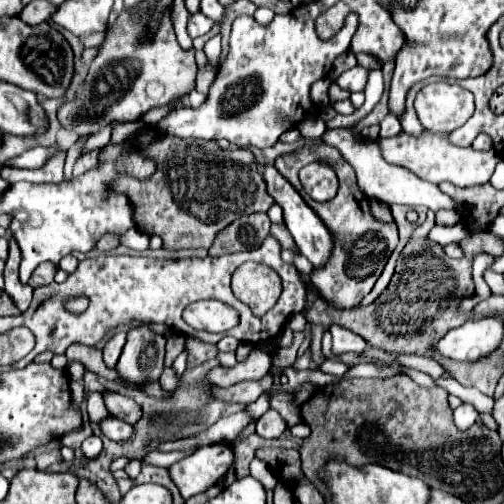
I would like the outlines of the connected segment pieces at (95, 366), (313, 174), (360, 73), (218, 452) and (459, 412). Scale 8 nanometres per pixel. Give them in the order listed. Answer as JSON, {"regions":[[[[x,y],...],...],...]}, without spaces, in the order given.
{"regions":[[[[75,344],[73,348],[67,348],[65,356],[67,356],[67,360],[79,360],[79,362],[81,362],[81,364],[83,364],[83,366],[89,370],[89,372],[97,374],[99,378],[119,382],[117,370],[105,368],[105,362],[101,360],[101,350],[97,350],[97,348],[89,348],[89,346]]],[[[317,162],[307,164],[299,170],[299,180],[303,184],[303,190],[313,198],[313,200],[331,200],[334,198],[339,181],[336,173],[327,166],[321,166]]],[[[355,66],[351,70],[345,70],[341,76],[335,78],[335,84],[343,90],[349,90],[349,92],[359,92],[363,90],[365,86],[365,80],[367,80],[367,68],[363,66]]],[[[211,444],[175,462],[167,470],[173,484],[179,488],[181,496],[187,500],[215,486],[219,478],[227,472],[231,462],[233,462],[233,452],[229,444]]],[[[461,404],[459,408],[453,410],[453,420],[459,430],[469,430],[475,424],[477,416],[479,416],[479,412],[471,404]]]]}

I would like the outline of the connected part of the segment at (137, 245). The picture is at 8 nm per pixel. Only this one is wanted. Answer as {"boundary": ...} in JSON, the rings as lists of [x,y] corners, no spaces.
{"boundary":[[[136,226],[121,236],[121,244],[135,250],[143,251],[149,248],[150,236],[137,230]]]}

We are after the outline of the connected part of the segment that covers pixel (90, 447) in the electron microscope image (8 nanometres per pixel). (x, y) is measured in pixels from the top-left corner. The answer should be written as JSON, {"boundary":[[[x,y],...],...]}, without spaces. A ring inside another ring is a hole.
{"boundary":[[[91,436],[91,438],[87,438],[87,440],[81,444],[81,450],[83,450],[83,454],[85,454],[87,458],[95,458],[95,456],[99,456],[99,452],[103,450],[103,442],[101,442],[99,436]]]}

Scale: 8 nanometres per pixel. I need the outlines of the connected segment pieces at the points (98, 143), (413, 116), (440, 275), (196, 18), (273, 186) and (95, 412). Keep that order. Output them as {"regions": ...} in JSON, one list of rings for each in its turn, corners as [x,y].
{"regions":[[[[111,126],[101,128],[101,132],[95,132],[95,134],[86,141],[81,154],[85,154],[85,152],[89,152],[94,149],[103,149],[103,146],[107,146],[109,138],[111,138]]],[[[427,80],[415,84],[415,86],[409,90],[409,94],[407,94],[407,110],[405,110],[405,114],[403,114],[403,130],[405,130],[407,134],[411,134],[411,136],[423,136],[423,132],[425,132],[425,128],[421,128],[421,122],[419,122],[417,112],[415,112],[415,106],[413,106],[415,94],[417,94],[419,88],[423,88],[425,84],[427,84]]],[[[477,232],[477,236],[469,234],[465,240],[459,242],[459,248],[463,250],[463,258],[455,260],[445,254],[441,244],[429,238],[419,238],[415,242],[411,240],[399,254],[393,280],[373,304],[355,310],[335,310],[319,298],[309,310],[305,310],[305,318],[311,324],[319,324],[325,328],[331,328],[333,324],[343,326],[365,338],[365,342],[373,348],[399,354],[413,352],[429,356],[429,346],[433,344],[433,340],[443,336],[447,330],[461,326],[467,318],[477,318],[471,316],[471,312],[457,312],[459,298],[473,292],[473,256],[483,253],[503,255],[501,240],[495,238],[491,232]]],[[[191,14],[189,16],[189,22],[187,22],[187,32],[189,32],[189,36],[191,38],[195,38],[195,36],[203,36],[203,34],[207,34],[211,28],[213,28],[213,20],[211,18],[207,18],[205,14]]],[[[267,166],[263,172],[263,178],[267,182],[267,192],[273,196],[273,200],[283,208],[283,220],[299,248],[299,252],[315,266],[315,268],[323,268],[325,260],[329,260],[331,250],[333,250],[333,232],[329,232],[329,228],[325,228],[325,222],[313,214],[313,210],[307,206],[307,202],[301,198],[301,194],[277,172],[275,166]]],[[[99,392],[89,394],[89,398],[87,398],[87,414],[89,414],[89,420],[95,422],[95,424],[105,420],[105,416],[111,416],[111,412],[107,410],[107,406],[103,402],[103,396]]]]}

